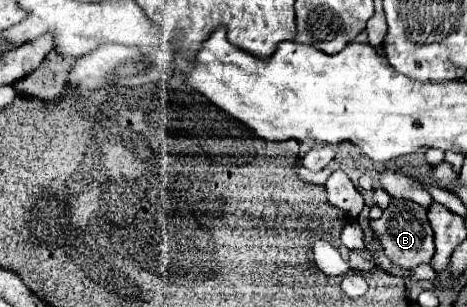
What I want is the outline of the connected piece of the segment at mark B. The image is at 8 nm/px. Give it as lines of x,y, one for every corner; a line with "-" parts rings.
393,199
391,205
387,207
387,211
383,211
383,217
377,221
371,221
371,229
375,231
375,237
385,247
385,255
393,263
397,263
405,269
415,269
421,263
429,263
435,253
433,229
427,221
427,211
423,207
419,207
417,203

